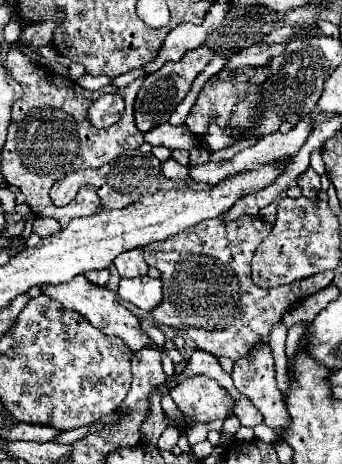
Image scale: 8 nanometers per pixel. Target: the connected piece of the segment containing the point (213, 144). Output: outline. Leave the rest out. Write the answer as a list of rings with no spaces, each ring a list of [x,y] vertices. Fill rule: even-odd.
[[[212,119],[212,121],[210,121],[208,135],[204,135],[204,139],[202,139],[202,145],[204,145],[210,153],[214,153],[214,151],[220,151],[220,149],[224,149],[224,147],[234,145],[236,141],[238,141],[238,137],[232,135],[232,131],[220,131],[220,127],[216,125],[216,121]]]

